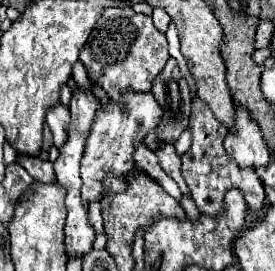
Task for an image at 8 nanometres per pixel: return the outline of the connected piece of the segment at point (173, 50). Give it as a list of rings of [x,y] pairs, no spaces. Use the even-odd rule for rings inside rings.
[[[171,21],[170,26],[165,34],[167,42],[168,42],[168,51],[171,57],[174,57],[178,63],[179,69],[181,73],[184,73],[184,78],[186,79],[192,98],[196,97],[196,86],[194,79],[192,78],[192,75],[190,74],[188,70],[188,66],[186,63],[186,60],[181,53],[180,50],[180,41],[178,38],[178,34],[176,32],[176,27],[174,26],[174,23]]]

